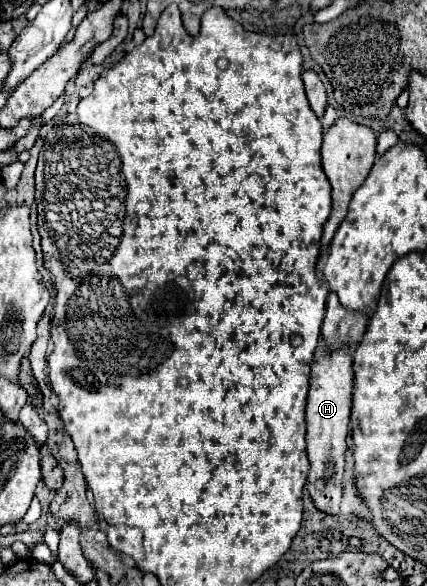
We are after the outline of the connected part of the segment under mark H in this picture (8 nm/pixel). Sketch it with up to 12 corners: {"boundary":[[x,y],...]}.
{"boundary":[[351,346],[311,362],[305,408],[315,506],[337,514]]}

